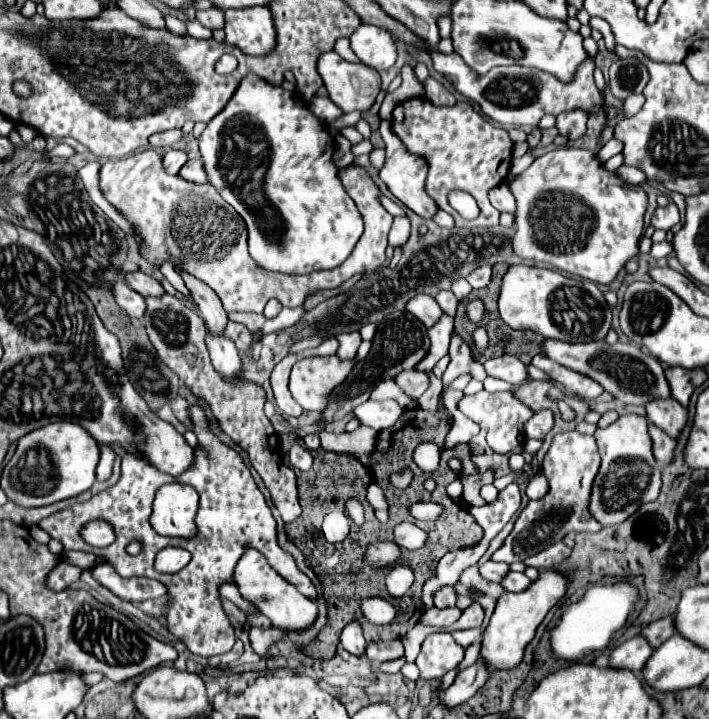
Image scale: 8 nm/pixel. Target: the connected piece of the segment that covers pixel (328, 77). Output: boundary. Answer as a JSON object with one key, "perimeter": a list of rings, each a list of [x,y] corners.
{"perimeter":[[[336,52],[322,54],[318,60],[318,72],[324,80],[330,100],[348,112],[366,112],[374,106],[380,92],[380,74],[364,64],[350,64]]]}

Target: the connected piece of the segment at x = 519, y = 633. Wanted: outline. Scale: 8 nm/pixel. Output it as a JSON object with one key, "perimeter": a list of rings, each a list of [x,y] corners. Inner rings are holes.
{"perimeter":[[[546,570],[530,584],[530,588],[526,588],[518,594],[516,592],[514,594],[504,592],[498,598],[496,610],[490,618],[490,624],[484,630],[482,652],[480,652],[480,656],[486,658],[486,662],[490,664],[490,670],[494,670],[494,668],[496,670],[508,670],[508,668],[514,668],[520,664],[526,644],[534,638],[536,628],[540,626],[540,622],[544,620],[548,610],[562,600],[562,596],[568,590],[568,584],[570,584],[570,578],[566,578],[564,574]]]}

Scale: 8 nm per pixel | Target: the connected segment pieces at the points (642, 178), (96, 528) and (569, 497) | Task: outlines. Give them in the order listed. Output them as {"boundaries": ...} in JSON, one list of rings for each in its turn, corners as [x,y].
{"boundaries":[[[[623,164],[615,172],[630,184],[639,185],[647,180],[645,173],[636,167],[630,167]]],[[[94,522],[94,524],[86,526],[86,530],[82,532],[82,538],[92,546],[108,546],[114,542],[114,532],[112,532],[110,524]]],[[[576,430],[556,434],[542,462],[542,470],[550,482],[550,492],[542,500],[528,502],[528,506],[520,512],[514,530],[490,560],[506,564],[522,562],[528,556],[542,552],[546,546],[562,540],[570,532],[600,532],[602,526],[590,516],[590,512],[586,512],[586,504],[590,500],[590,482],[594,482],[598,466],[600,454],[594,436],[584,436]]]]}

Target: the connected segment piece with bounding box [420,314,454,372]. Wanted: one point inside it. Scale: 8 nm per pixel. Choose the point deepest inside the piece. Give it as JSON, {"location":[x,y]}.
{"location":[439,335]}

